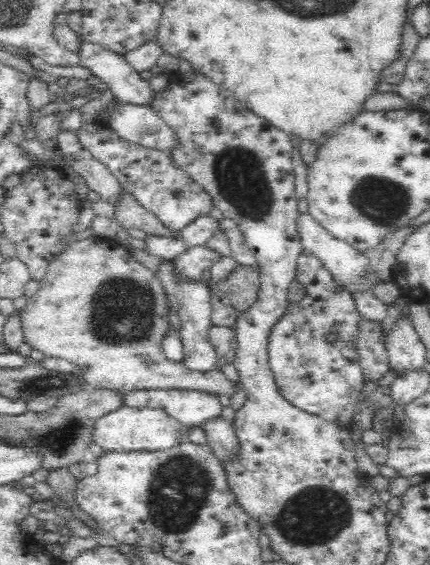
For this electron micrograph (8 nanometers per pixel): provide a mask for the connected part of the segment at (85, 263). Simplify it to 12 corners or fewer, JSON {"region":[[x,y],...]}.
{"region":[[115,240],[67,243],[20,310],[88,387],[220,397],[166,359],[171,303]]}

